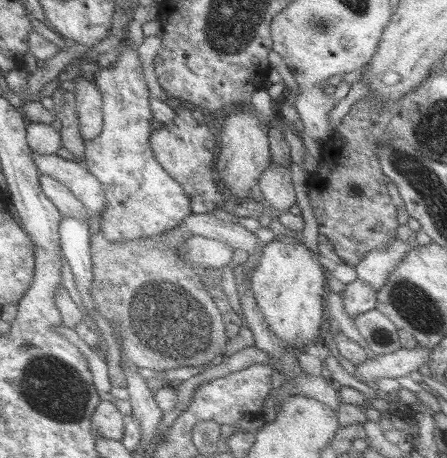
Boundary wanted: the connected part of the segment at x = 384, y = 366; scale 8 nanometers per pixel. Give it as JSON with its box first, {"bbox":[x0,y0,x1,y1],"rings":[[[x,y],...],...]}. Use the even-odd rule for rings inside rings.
{"bbox":[355,346,428,385],"rings":[[[416,346],[412,349],[399,347],[396,351],[387,354],[371,355],[369,360],[355,365],[357,380],[373,385],[378,379],[396,379],[406,376],[426,363],[428,354],[427,349]]]}

